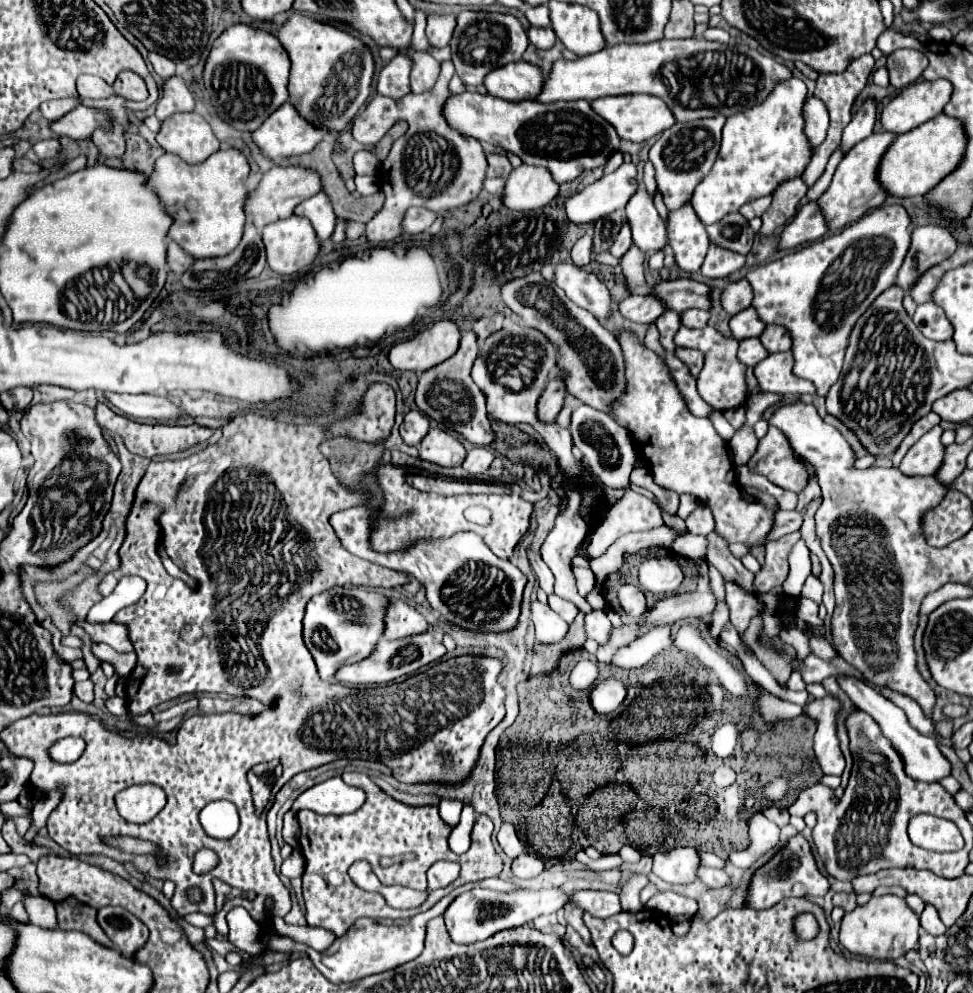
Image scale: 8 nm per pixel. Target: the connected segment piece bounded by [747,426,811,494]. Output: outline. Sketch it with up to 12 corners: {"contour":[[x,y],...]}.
{"contour":[[769,426],[747,466],[801,494],[811,482],[787,436]]}

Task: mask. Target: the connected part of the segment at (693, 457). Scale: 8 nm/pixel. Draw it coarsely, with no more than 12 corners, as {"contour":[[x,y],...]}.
{"contour":[[621,330],[609,414],[655,482],[707,504],[729,544],[765,546],[779,506],[743,498],[727,444],[663,358]]}

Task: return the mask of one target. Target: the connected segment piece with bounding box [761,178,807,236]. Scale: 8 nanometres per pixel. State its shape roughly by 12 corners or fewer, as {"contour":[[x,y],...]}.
{"contour":[[801,178],[779,184],[761,216],[771,236],[793,218],[807,186]]}

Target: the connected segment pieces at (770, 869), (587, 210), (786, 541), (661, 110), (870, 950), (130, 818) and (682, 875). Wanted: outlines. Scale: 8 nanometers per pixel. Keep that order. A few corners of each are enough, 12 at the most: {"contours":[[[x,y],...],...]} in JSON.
{"contours":[[[795,834],[751,876],[745,906],[819,898],[829,882]],[[623,162],[565,204],[575,224],[593,222],[637,192],[637,168]],[[791,532],[769,542],[765,566],[755,576],[759,594],[787,576],[787,556],[801,540]],[[649,94],[605,96],[591,108],[621,140],[645,142],[675,124]],[[897,896],[841,920],[841,944],[895,960],[917,946],[919,916]],[[153,784],[117,794],[119,814],[128,822],[149,822],[165,806]],[[691,846],[653,856],[653,874],[669,884],[697,878],[699,856]]]}

